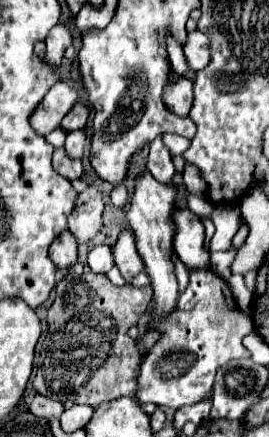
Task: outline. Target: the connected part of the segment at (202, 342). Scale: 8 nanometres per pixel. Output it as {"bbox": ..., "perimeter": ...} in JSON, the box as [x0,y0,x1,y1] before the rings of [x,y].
{"bbox":[137,266,253,408],"perimeter":[[[211,266],[191,270],[189,286],[179,294],[171,314],[149,320],[147,326],[157,330],[161,338],[143,356],[139,366],[137,400],[141,404],[153,402],[157,406],[181,408],[209,398],[215,372],[221,364],[233,358],[249,358],[243,338],[253,332],[251,318],[239,310],[229,284],[217,276]]]}

